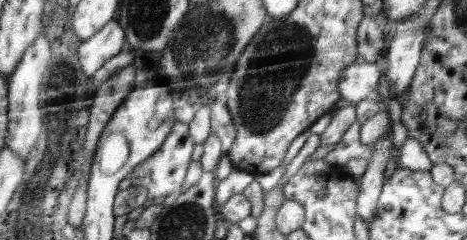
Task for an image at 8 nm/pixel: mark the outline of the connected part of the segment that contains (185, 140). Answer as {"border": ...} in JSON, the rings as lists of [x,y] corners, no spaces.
{"border":[[[176,123],[162,148],[149,157],[129,175],[131,187],[141,185],[147,188],[149,198],[169,195],[183,185],[185,171],[193,153],[193,141],[187,131],[187,124]]]}

